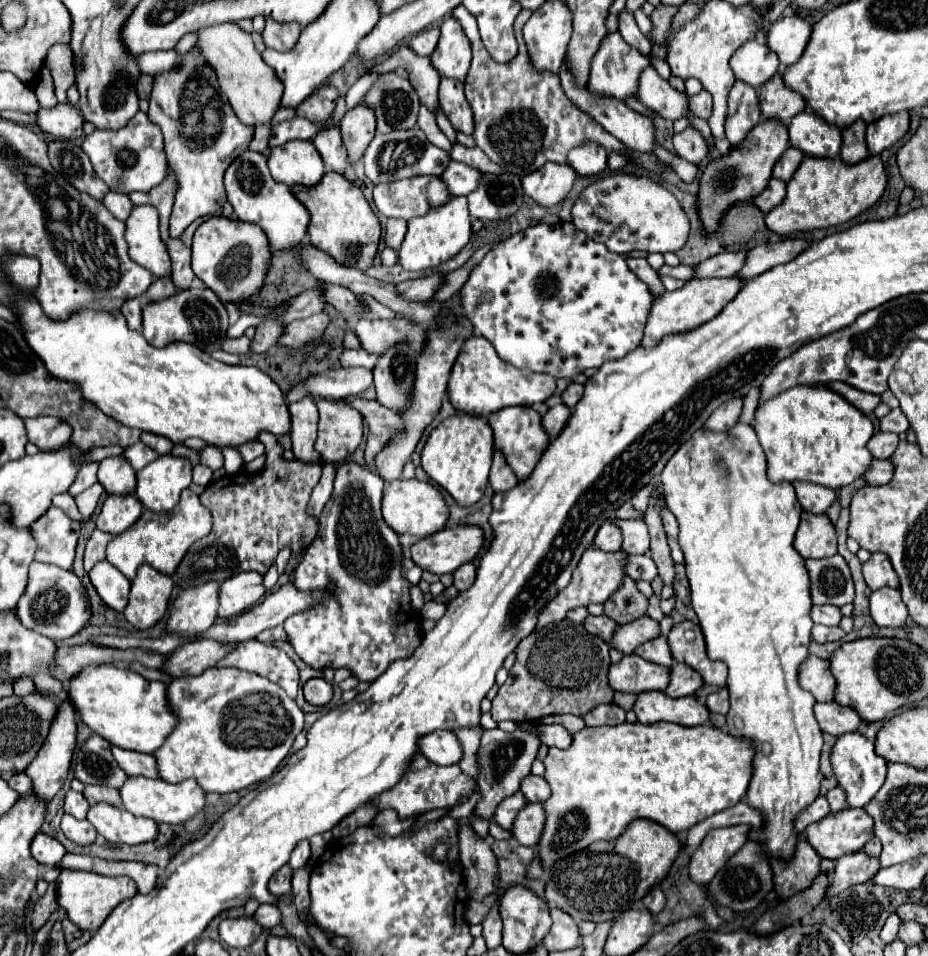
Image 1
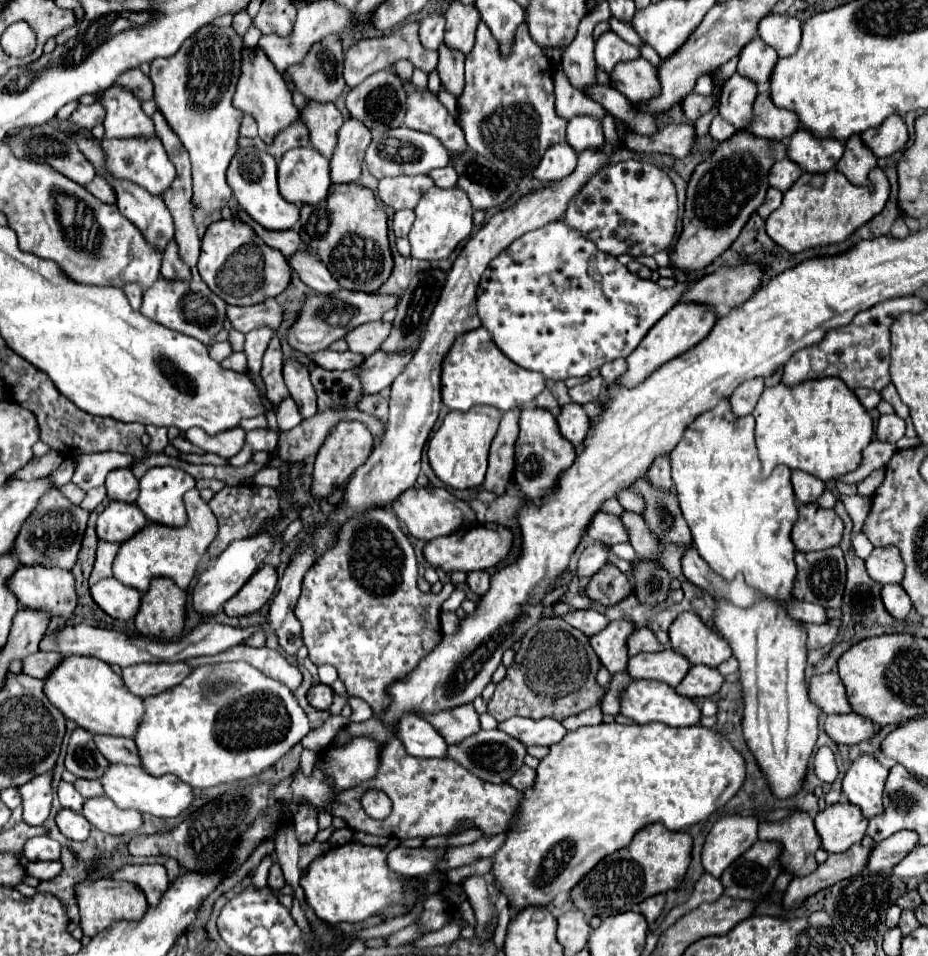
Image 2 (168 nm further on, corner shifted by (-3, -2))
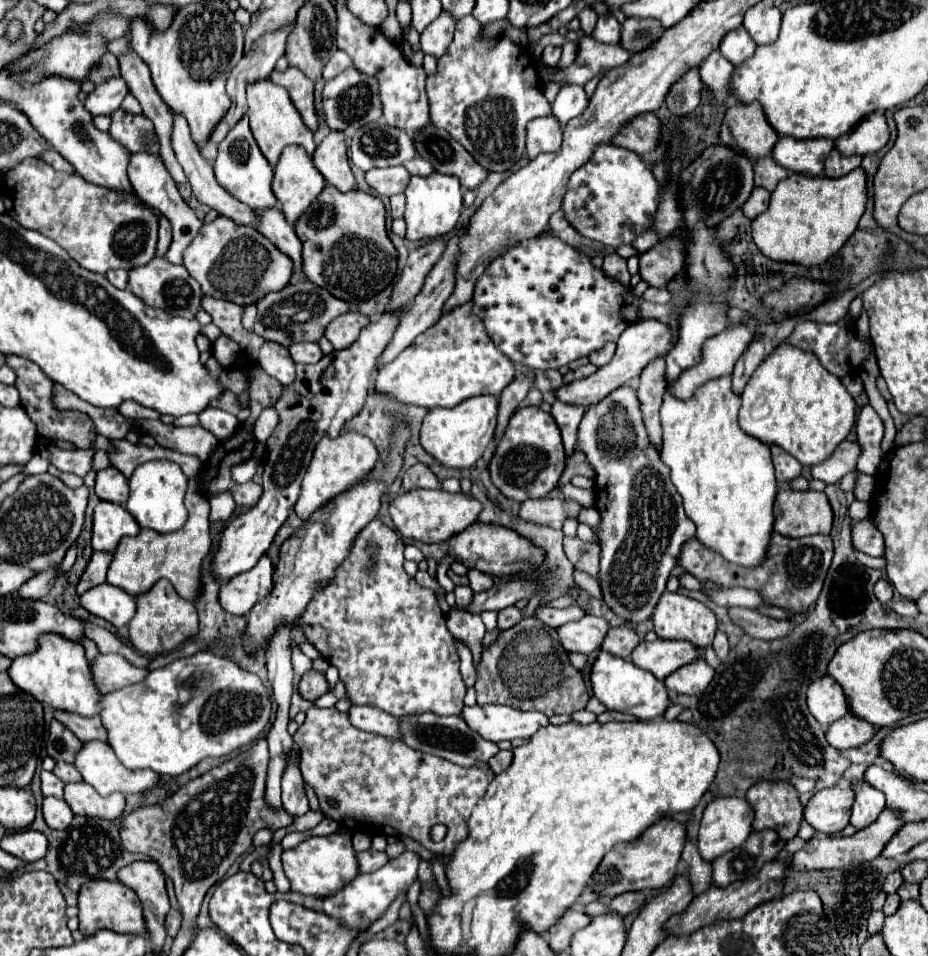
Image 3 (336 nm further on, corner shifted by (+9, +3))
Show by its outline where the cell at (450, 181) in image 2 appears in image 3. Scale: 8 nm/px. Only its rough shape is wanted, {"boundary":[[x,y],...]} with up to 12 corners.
{"boundary":[[414,157],[404,165],[412,175],[430,175],[432,165]]}

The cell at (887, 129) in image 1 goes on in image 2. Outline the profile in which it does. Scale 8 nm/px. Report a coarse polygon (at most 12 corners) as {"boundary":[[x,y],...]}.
{"boundary":[[900,116],[866,130],[862,140],[886,158],[906,146],[908,128]]}

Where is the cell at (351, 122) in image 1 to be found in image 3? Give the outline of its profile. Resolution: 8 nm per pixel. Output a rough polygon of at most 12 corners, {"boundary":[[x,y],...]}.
{"boundary":[[342,133],[316,147],[314,165],[338,191],[356,189]]}

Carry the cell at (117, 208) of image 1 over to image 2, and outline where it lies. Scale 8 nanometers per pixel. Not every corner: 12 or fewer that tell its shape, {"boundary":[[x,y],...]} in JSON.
{"boundary":[[96,176],[86,190],[106,204],[116,204],[116,192],[108,180]]}

